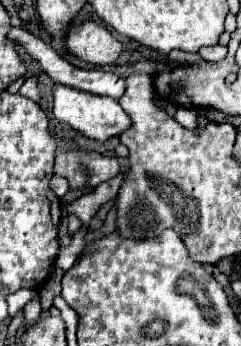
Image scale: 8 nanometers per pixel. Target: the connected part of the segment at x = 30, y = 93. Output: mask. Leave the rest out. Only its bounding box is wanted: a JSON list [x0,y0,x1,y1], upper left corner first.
[19,78,41,102]

